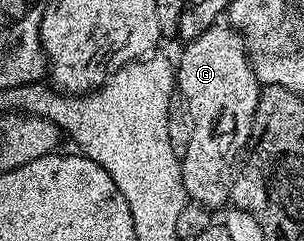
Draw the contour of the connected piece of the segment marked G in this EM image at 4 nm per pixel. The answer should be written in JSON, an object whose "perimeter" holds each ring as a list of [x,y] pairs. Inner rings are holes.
{"perimeter":[[[217,24],[211,26],[202,36],[183,47],[180,62],[175,63],[176,84],[178,93],[186,96],[194,116],[194,137],[190,140],[190,148],[186,148],[186,156],[182,159],[182,184],[191,201],[207,208],[229,205],[232,196],[232,185],[236,179],[238,159],[242,151],[249,145],[252,137],[252,121],[256,119],[256,109],[260,99],[262,84],[252,70],[248,52],[244,48],[244,38],[240,31],[233,30],[231,25]]]}

